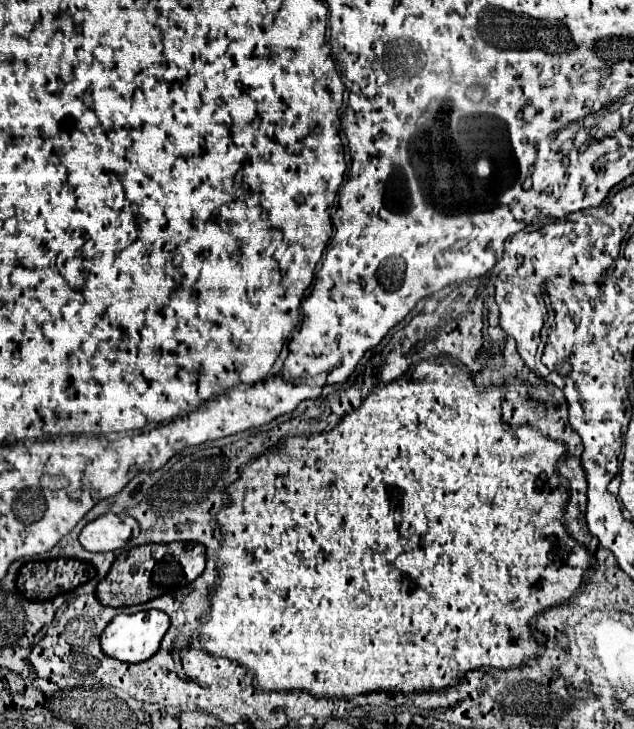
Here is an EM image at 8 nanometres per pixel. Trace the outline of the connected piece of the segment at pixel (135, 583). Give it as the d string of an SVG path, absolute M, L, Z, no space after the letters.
M147 543L123 551L113 563L109 575L97 587L97 599L109 607L147 603L167 591L177 591L193 583L205 569L205 551L201 543Z

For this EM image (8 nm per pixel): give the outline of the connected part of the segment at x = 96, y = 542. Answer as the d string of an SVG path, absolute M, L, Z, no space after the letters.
M107 513L87 523L79 535L79 543L87 551L115 551L121 549L131 537L139 535L139 523L131 515Z

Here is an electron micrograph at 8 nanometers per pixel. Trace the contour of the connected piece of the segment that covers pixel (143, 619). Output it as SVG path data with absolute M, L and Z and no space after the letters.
M149 609L149 611L139 611L135 615L117 615L103 631L101 635L101 649L119 659L119 661L127 661L127 663L139 663L149 659L151 655L157 653L159 643L163 639L163 635L167 633L171 621L169 615L159 611L159 609Z

